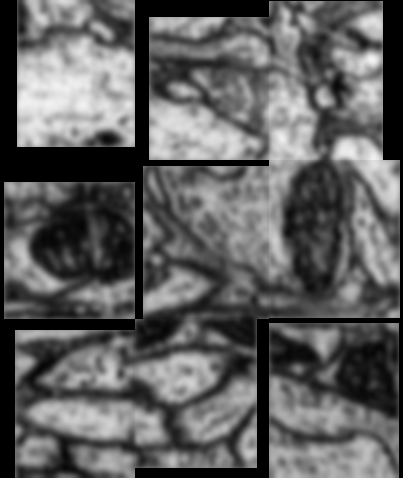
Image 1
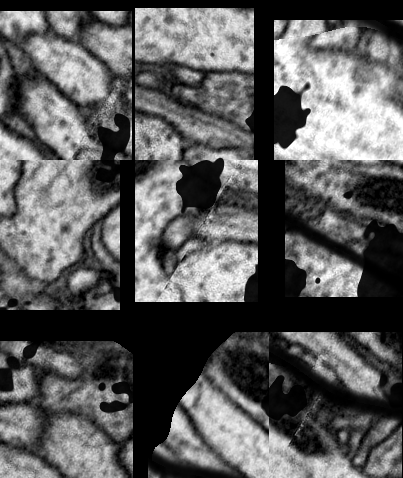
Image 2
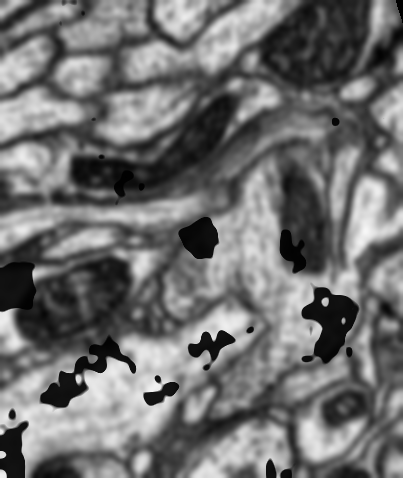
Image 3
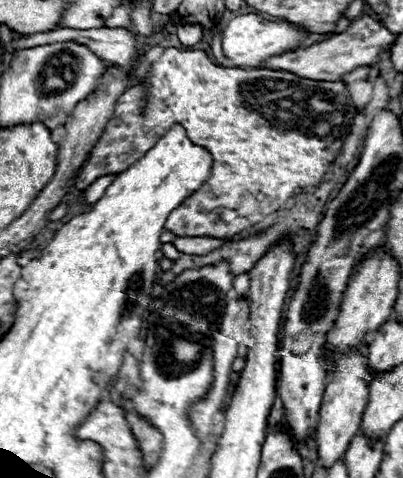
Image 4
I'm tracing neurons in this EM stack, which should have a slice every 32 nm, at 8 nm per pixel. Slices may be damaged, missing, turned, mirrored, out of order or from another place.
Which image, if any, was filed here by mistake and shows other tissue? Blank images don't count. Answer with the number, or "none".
none

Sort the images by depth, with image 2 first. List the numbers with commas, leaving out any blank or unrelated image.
2, 4, 1, 3

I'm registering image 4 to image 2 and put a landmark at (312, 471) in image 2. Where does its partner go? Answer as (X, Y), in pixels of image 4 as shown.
(124, 259)

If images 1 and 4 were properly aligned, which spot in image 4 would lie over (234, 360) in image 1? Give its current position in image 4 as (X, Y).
(384, 236)

